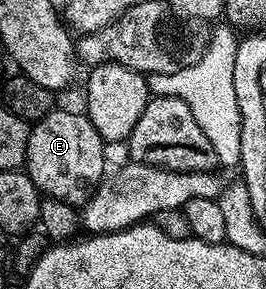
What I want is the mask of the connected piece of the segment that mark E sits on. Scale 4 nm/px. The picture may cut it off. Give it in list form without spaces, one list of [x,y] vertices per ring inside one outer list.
[[[52,109],[45,118],[30,124],[25,170],[46,198],[82,205],[104,180],[103,147],[102,137],[93,129],[86,114]]]

